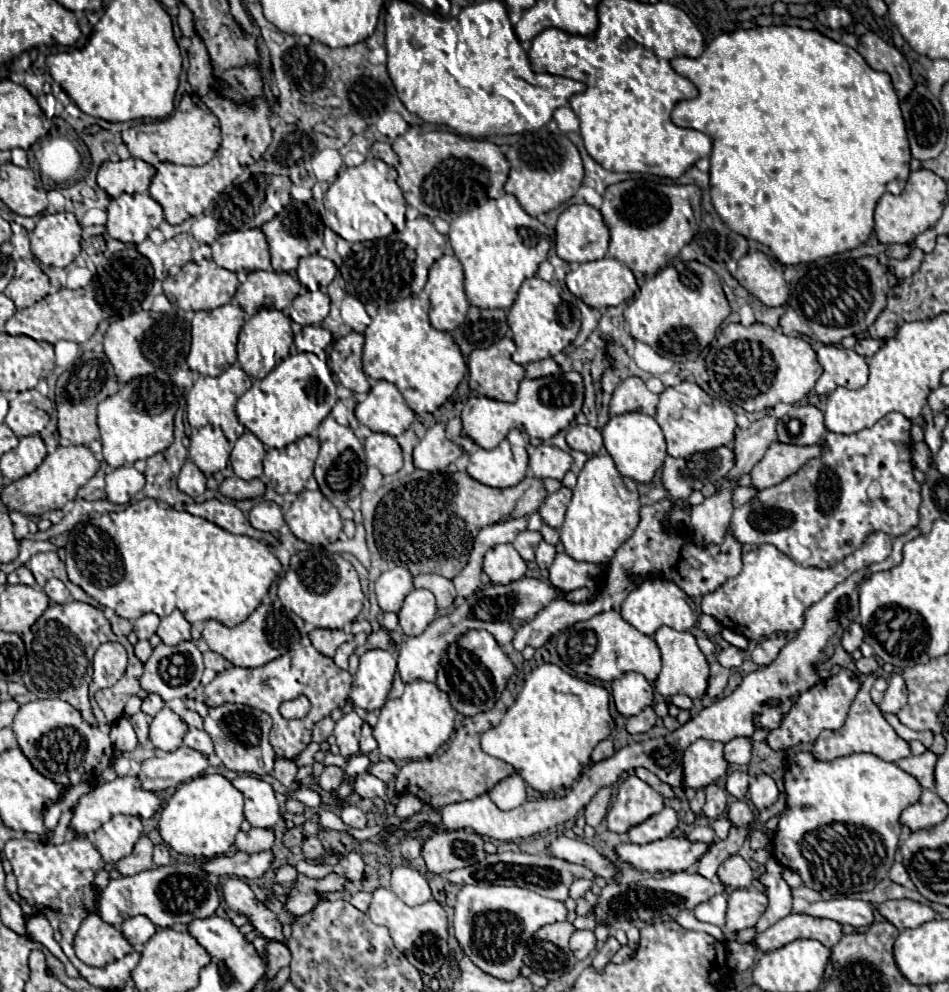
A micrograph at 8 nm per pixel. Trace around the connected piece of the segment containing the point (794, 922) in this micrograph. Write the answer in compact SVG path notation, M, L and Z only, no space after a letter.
M788 914L766 932L750 940L750 944L760 952L774 952L794 940L810 938L822 942L826 948L832 948L842 938L842 926L838 922L828 922L812 918L806 914Z

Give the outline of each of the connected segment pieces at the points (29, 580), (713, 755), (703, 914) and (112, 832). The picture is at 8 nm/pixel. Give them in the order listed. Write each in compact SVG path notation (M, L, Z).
M20 566L20 568L16 568L14 572L8 574L8 584L26 584L26 586L36 586L32 572L30 572L28 568L24 568L24 566Z
M696 740L682 756L682 784L684 788L706 788L708 784L726 776L726 760L722 756L722 742Z
M718 894L694 908L694 916L700 922L710 922L720 928L724 926L724 914L726 914L726 894Z
M116 816L104 826L100 826L92 840L96 850L102 854L104 862L118 862L128 856L142 836L144 826L136 816Z

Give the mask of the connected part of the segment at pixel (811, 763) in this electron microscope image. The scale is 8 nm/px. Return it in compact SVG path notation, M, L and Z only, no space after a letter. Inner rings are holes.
M796 752L784 768L784 788L788 812L780 818L774 834L774 856L778 862L800 874L802 882L812 890L826 890L832 896L852 896L872 890L894 864L898 838L904 832L900 814L916 804L922 786L896 764L884 762L874 754L850 754L832 762L822 762L810 752Z

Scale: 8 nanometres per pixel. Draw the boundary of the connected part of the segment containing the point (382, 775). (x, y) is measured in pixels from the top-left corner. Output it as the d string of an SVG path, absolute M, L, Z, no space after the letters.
M380 760L380 762L372 764L368 768L368 772L374 774L376 778L380 778L382 782L390 782L398 774L398 768L396 768L396 764L392 760Z

